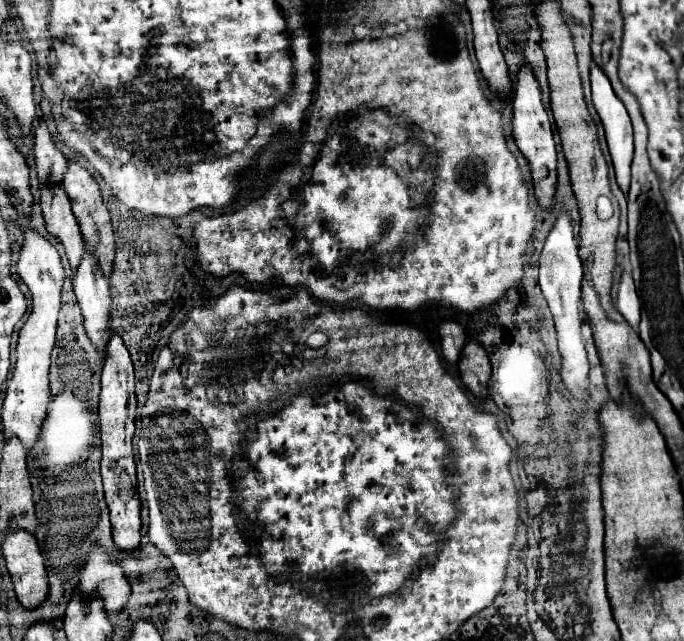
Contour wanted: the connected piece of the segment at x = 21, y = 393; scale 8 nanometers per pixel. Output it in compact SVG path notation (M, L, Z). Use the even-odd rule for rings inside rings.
M27 232L17 262L17 274L29 286L33 304L27 322L19 330L19 342L15 350L17 362L3 402L3 434L7 440L17 436L23 442L23 448L31 450L39 438L41 424L47 416L47 402L51 396L49 358L55 344L55 326L57 326L57 312L61 306L61 286L63 286L63 266L57 248L37 232Z

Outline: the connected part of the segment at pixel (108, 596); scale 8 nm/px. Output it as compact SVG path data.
M95 544L87 564L81 568L79 592L83 596L101 596L105 602L105 612L115 624L115 616L127 606L131 586L123 576L121 566L113 564L105 548Z

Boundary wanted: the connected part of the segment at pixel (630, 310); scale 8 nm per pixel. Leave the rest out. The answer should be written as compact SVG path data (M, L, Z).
M623 272L621 284L619 284L619 296L617 296L617 308L623 314L623 318L637 328L639 318L641 318L641 304L639 304L639 296L635 292L635 284L629 272Z

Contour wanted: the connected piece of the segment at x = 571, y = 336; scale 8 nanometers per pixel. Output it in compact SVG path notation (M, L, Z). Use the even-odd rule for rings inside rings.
M561 212L561 216L557 218L555 228L547 236L547 242L539 256L539 286L551 308L555 328L557 328L559 352L563 358L561 372L559 372L561 380L577 400L587 402L589 400L589 360L587 360L587 352L585 352L585 342L581 338L581 318L579 318L583 266L581 266L581 258L579 258L577 250L579 250L579 244L573 236L571 218L567 212Z

